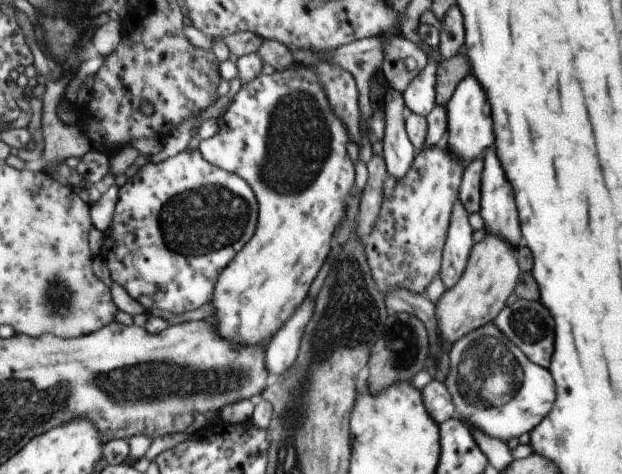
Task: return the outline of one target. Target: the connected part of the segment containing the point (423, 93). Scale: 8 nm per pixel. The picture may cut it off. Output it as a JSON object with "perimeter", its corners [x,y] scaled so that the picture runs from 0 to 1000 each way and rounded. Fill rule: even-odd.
{"perimeter":[[[688,120],[686,137],[645,196],[656,236],[685,249],[696,234],[703,222],[699,213],[701,167],[703,137],[696,122]]]}

